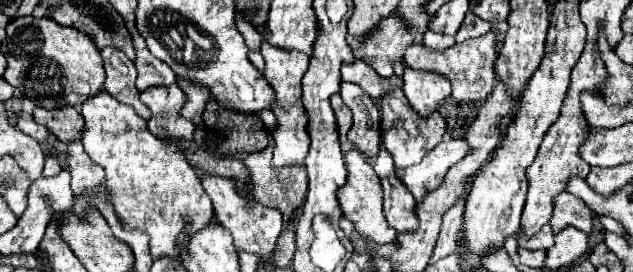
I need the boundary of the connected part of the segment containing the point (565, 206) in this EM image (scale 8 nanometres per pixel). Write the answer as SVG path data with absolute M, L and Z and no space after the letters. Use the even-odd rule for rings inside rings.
M560 192L554 198L554 214L552 214L550 226L554 234L558 234L564 226L576 226L578 230L588 234L594 224L592 216L594 212L590 212L588 206L580 198L574 198L568 192Z

